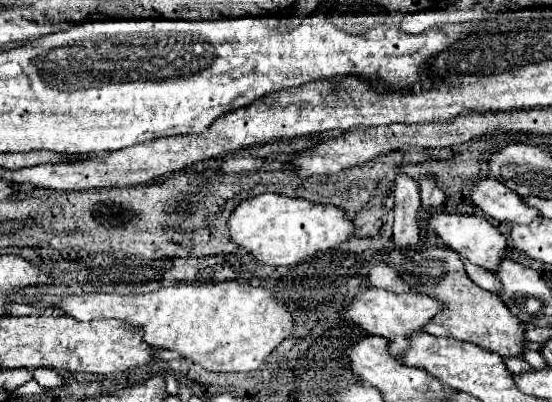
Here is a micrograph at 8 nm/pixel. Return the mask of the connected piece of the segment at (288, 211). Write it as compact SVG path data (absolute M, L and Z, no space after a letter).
M264 193L264 195L258 195L258 197L242 201L232 211L226 227L228 227L232 243L236 243L238 249L244 249L250 257L254 257L262 265L292 265L292 263L300 263L302 259L314 255L316 251L338 247L354 231L352 221L338 207L314 205L314 203L308 203L306 199L290 199L290 197L284 197L284 195L278 195L278 193Z

